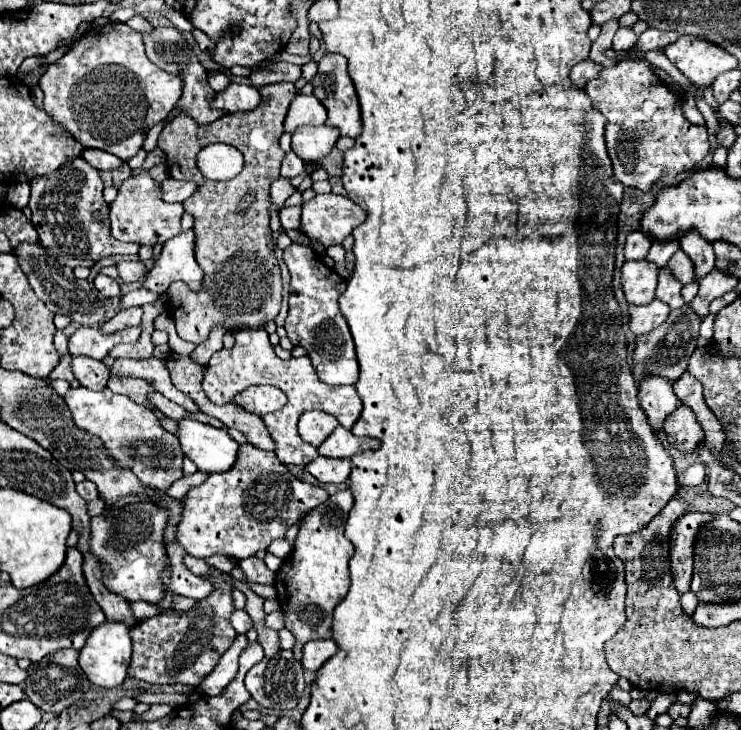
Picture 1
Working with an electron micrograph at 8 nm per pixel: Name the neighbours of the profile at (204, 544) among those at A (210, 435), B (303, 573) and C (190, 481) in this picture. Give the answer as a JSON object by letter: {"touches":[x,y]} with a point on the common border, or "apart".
{"A":{"touches":[229,467]},"B":{"touches":[314,507]},"C":{"touches":[197,485]}}

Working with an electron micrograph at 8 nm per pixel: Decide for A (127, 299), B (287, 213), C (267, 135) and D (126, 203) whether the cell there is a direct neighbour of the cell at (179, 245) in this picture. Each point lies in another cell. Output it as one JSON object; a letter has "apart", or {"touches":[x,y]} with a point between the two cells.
{"A":{"touches":[152,290]},"B":"apart","C":{"touches":[196,263]},"D":{"touches":[171,237]}}

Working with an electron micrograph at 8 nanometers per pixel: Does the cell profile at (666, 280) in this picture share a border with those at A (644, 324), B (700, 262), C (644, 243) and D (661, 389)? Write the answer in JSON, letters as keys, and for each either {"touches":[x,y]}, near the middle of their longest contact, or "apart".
{"A":{"touches":[664,302]},"B":"apart","C":"apart","D":"apart"}

